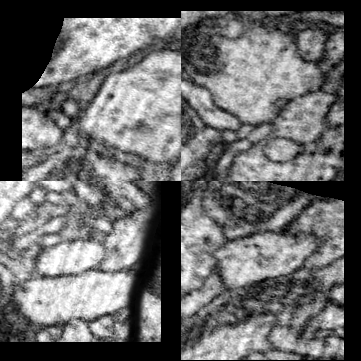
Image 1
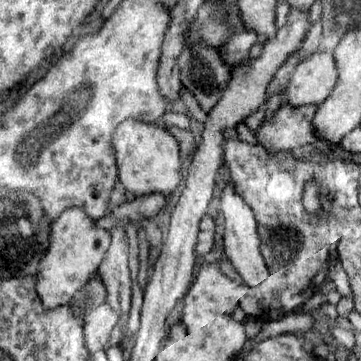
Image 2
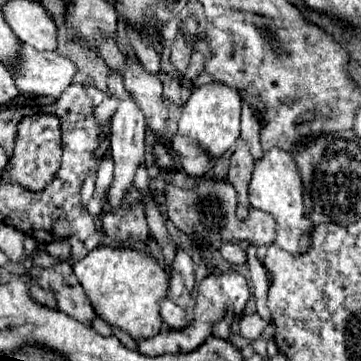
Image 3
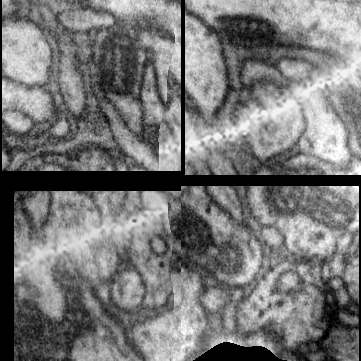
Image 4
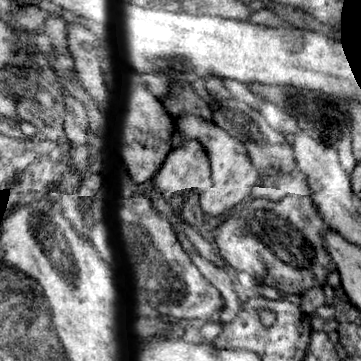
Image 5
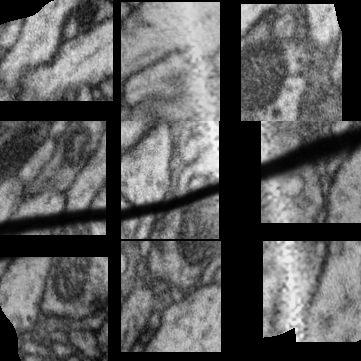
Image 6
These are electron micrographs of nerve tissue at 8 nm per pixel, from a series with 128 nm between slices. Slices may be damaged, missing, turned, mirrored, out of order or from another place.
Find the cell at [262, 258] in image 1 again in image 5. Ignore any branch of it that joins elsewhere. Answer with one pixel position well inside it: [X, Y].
[233, 177]

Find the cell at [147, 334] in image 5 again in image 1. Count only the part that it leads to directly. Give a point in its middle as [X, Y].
[338, 45]

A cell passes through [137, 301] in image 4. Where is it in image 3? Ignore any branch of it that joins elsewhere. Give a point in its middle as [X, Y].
[62, 279]

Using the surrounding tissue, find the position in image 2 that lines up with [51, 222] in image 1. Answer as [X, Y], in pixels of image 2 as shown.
[267, 68]

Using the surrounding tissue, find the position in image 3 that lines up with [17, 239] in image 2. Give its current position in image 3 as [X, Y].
[343, 190]

